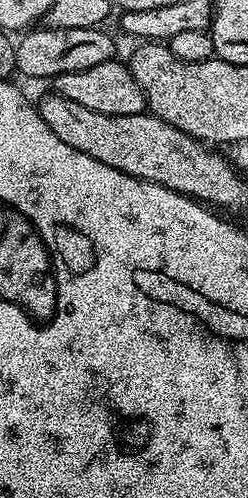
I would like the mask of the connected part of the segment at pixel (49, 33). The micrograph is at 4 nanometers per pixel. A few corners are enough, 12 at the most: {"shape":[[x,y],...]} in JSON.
{"shape":[[38,27],[17,42],[19,74],[53,79],[115,60],[97,29]]}

